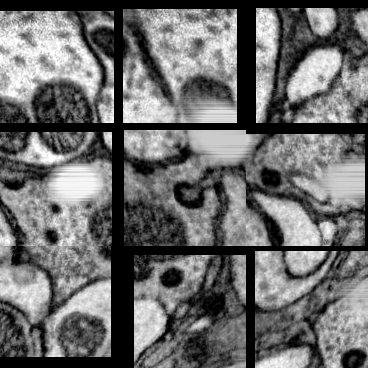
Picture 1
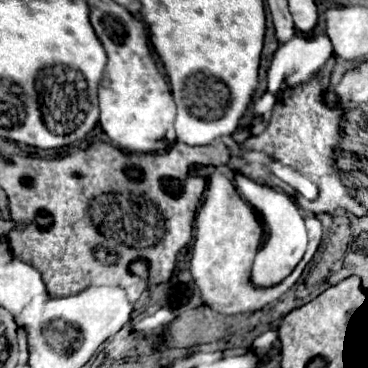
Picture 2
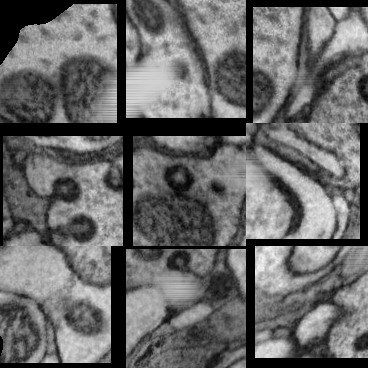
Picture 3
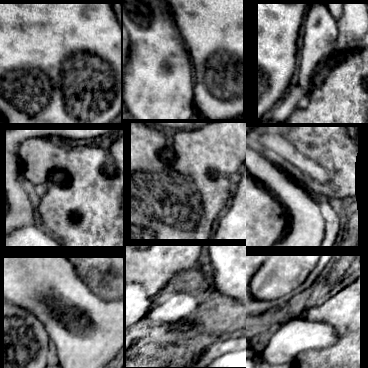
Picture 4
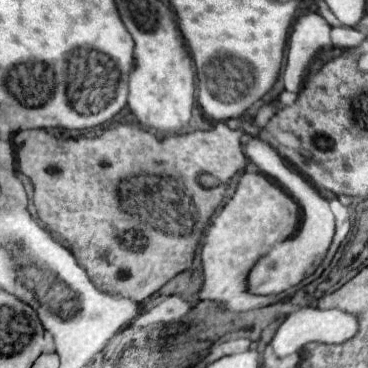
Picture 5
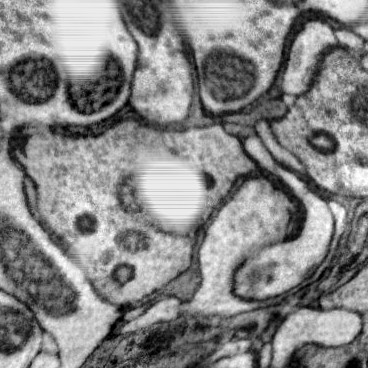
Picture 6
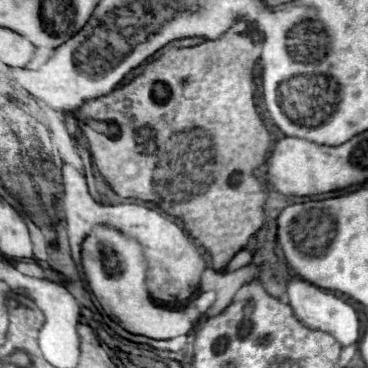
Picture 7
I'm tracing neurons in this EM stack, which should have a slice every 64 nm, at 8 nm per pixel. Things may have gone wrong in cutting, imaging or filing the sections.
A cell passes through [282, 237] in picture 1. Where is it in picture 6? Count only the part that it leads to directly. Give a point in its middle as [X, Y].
[282, 267]

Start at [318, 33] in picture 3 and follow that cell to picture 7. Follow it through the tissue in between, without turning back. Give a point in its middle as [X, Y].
[322, 311]

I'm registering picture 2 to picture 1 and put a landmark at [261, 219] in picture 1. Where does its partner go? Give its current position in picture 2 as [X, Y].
[247, 214]

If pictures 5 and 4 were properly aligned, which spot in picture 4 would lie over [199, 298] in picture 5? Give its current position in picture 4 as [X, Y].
[201, 296]

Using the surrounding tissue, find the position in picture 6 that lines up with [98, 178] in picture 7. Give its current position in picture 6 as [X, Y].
[171, 287]

